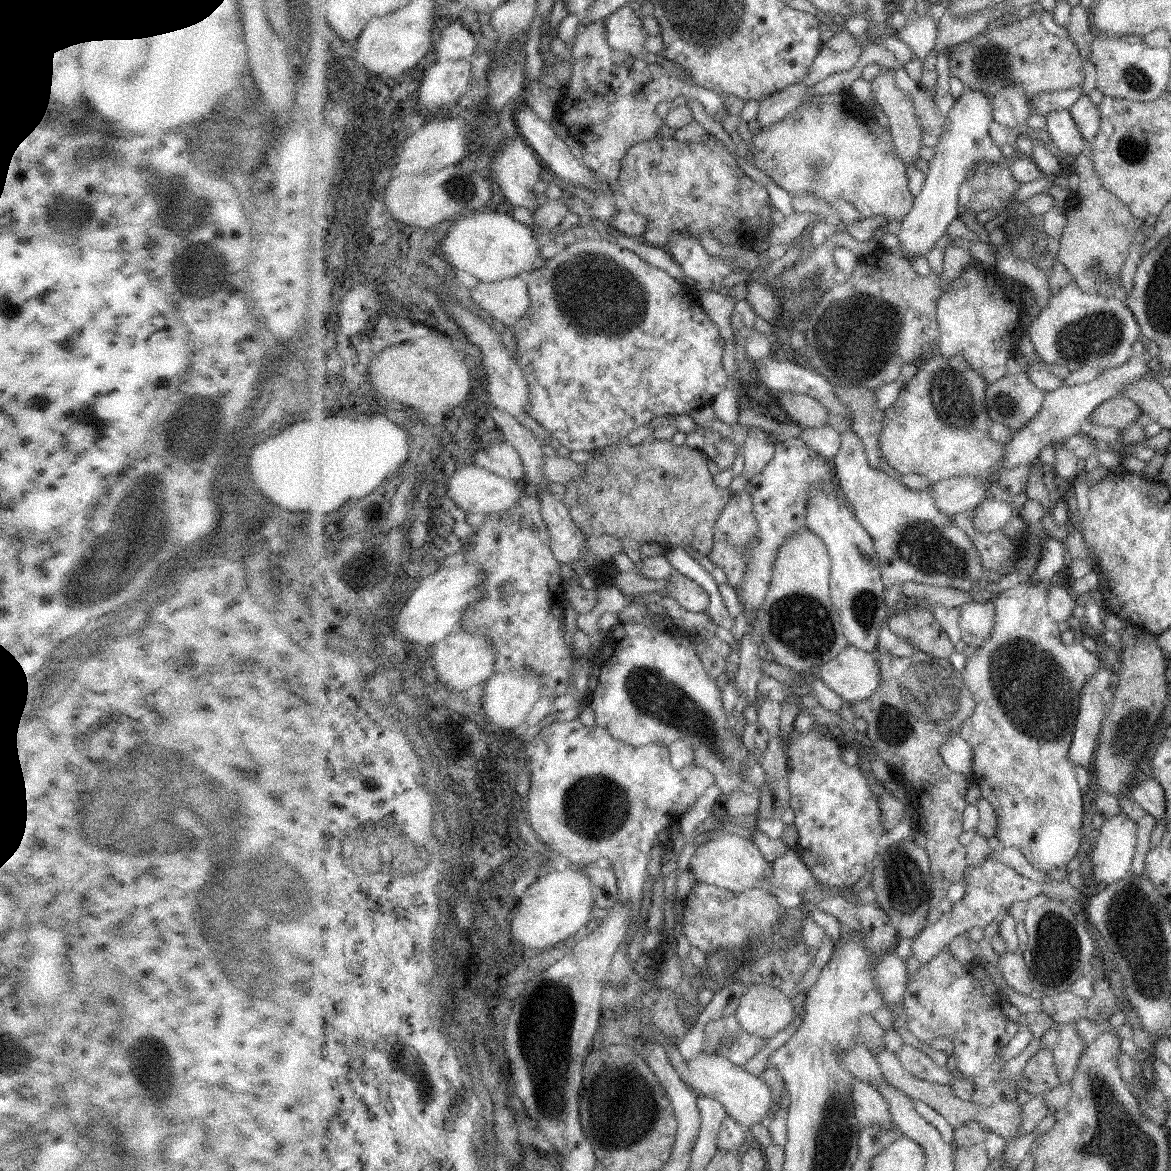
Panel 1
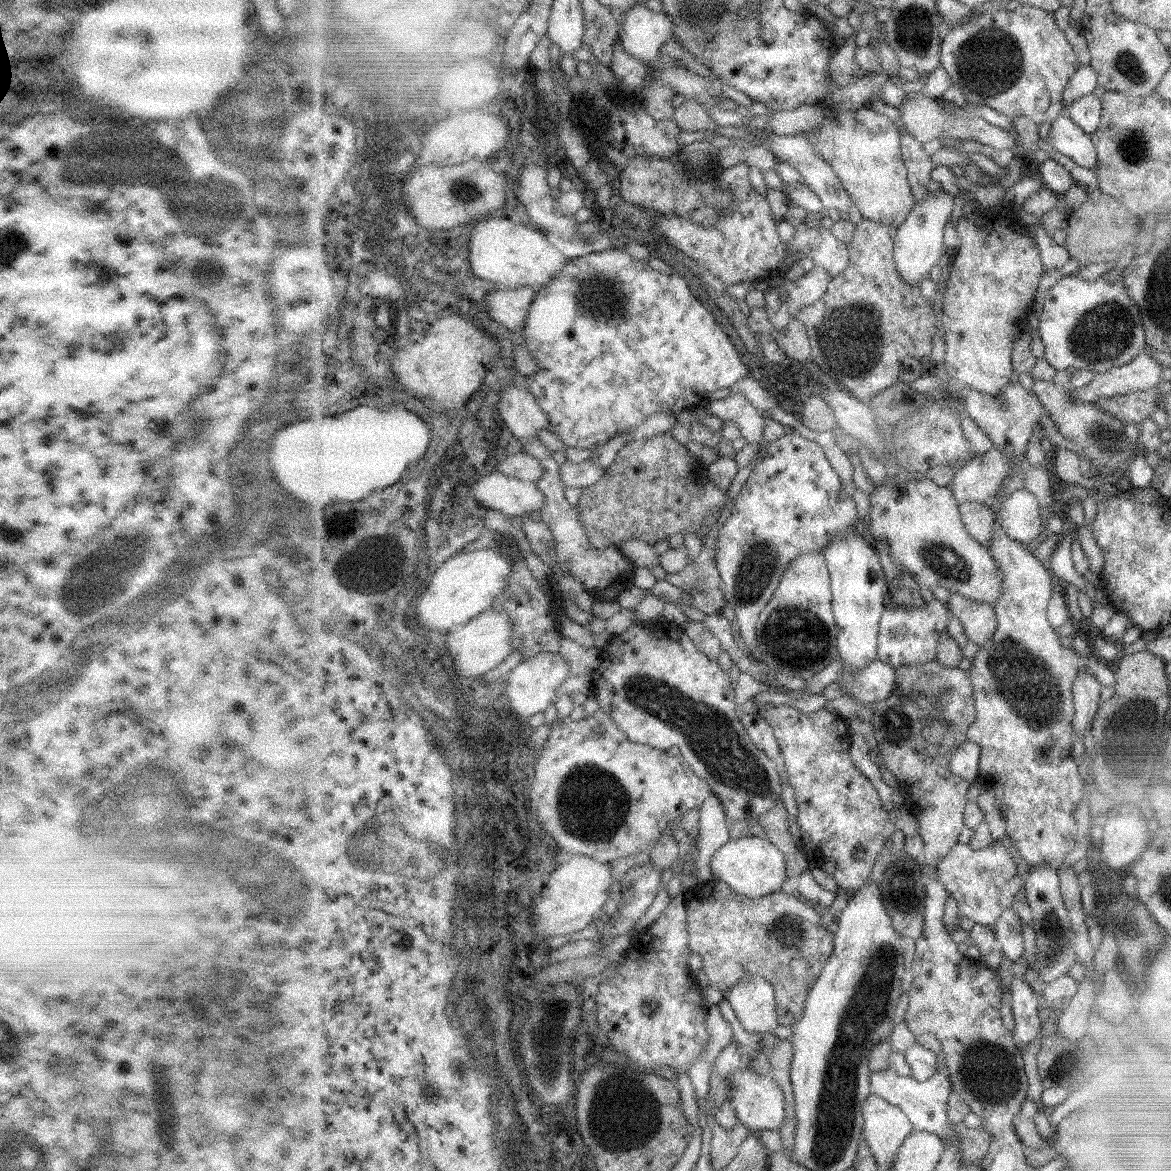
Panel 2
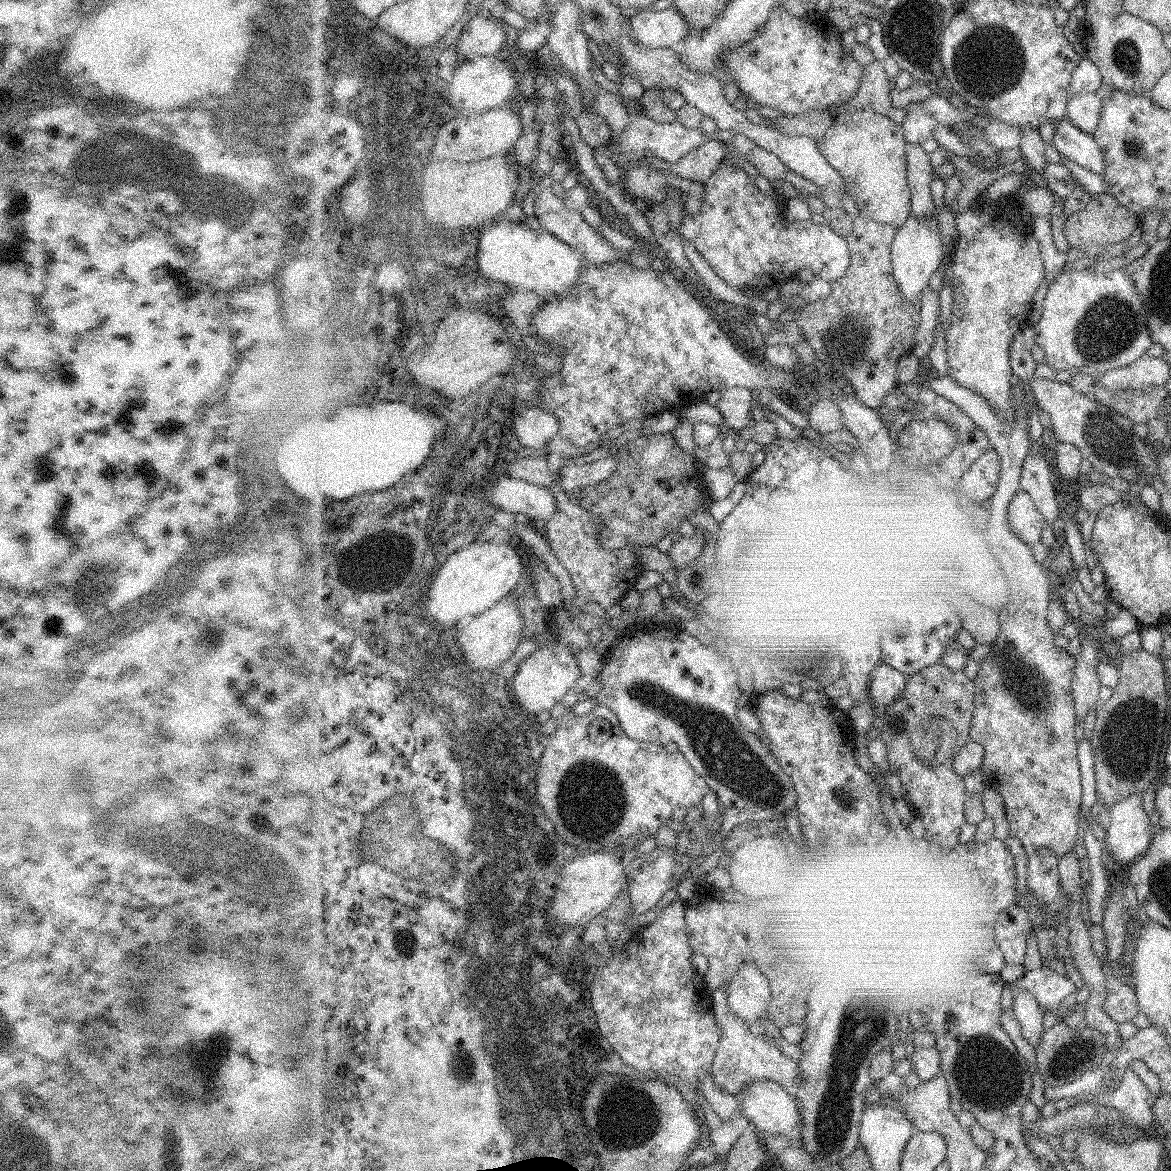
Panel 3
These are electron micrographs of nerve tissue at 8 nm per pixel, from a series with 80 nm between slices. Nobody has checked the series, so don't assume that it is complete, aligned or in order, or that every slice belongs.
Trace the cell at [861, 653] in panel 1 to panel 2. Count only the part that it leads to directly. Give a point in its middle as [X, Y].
[876, 684]

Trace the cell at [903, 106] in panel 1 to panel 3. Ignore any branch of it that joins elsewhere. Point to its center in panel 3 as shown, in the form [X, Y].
[921, 172]

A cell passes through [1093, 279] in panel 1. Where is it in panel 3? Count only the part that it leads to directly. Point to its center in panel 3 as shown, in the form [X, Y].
[1104, 222]

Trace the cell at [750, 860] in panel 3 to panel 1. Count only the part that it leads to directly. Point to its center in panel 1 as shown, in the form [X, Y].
[734, 863]

